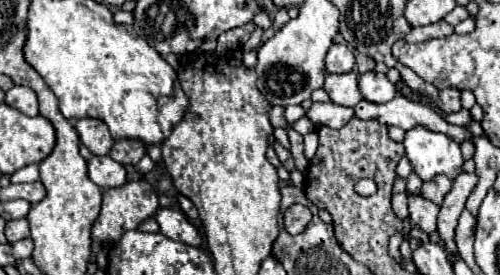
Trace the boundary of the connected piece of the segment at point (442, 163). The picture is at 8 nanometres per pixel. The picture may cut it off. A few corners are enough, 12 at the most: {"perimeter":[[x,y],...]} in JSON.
{"perimeter":[[405,131],[405,157],[421,181],[463,173],[461,145],[445,133]]}

